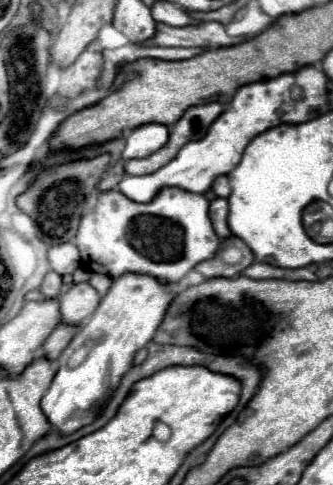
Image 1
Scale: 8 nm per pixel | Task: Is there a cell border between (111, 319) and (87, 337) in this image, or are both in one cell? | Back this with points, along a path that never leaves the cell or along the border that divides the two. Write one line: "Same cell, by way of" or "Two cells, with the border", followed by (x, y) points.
Same cell, by way of (98, 323)

